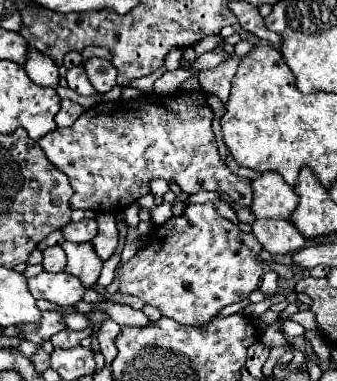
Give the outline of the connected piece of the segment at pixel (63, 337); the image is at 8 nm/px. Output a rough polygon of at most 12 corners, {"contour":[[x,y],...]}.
{"contour":[[93,327],[85,331],[59,331],[51,337],[53,347],[73,349],[83,337],[93,333]]}

